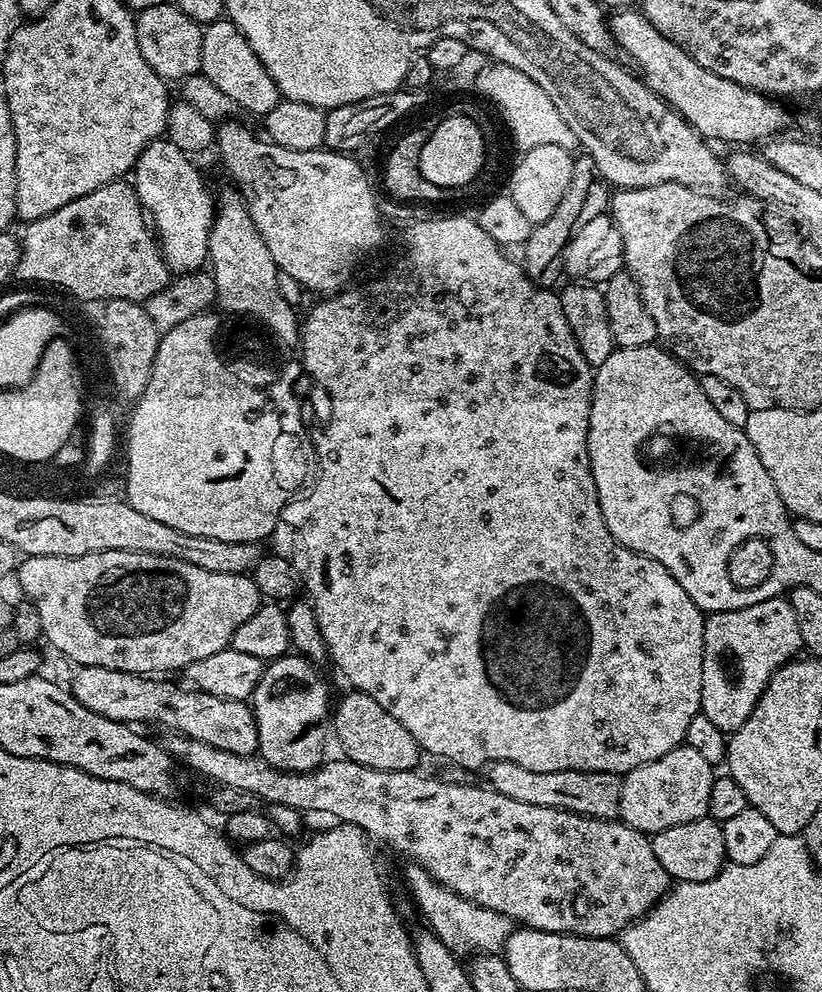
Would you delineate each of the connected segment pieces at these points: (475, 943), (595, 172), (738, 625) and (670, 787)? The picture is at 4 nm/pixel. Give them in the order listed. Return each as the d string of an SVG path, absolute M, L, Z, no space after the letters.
M419 866L409 867L408 872L408 888L412 891L412 896L416 899L416 904L420 907L422 915L428 919L427 927L436 933L439 940L452 949L457 954L471 953L475 950L477 953L491 952L499 953L504 947L504 941L508 939L510 931L510 921L507 916L498 914L489 908L478 908L470 903L466 898L454 895L451 890L444 888L441 884L437 884L436 880L426 871L425 868Z
M580 154L573 159L570 170L570 183L566 185L566 194L562 194L562 202L558 202L554 214L546 218L546 222L534 224L530 238L522 246L524 260L522 267L528 273L531 280L539 281L540 276L544 276L552 268L552 263L559 261L564 254L564 248L568 244L569 238L577 228L586 226L586 222L591 222L593 218L605 215L610 208L610 185L604 179L604 175L598 170L594 158L587 154Z
M775 596L766 602L746 606L742 610L714 612L704 617L704 649L702 650L702 698L700 710L718 730L731 734L752 716L754 706L766 690L770 678L789 660L801 655L804 643L798 630L798 614L794 614L791 599Z
M683 743L668 754L662 754L662 758L654 758L654 762L623 773L619 819L645 834L670 830L670 826L682 826L682 822L703 820L708 816L713 779L714 765Z

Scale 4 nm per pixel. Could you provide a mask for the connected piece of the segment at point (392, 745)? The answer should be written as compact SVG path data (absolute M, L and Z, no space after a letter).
M355 690L349 691L349 696L344 696L340 701L335 701L334 711L330 716L330 724L334 729L334 740L340 743L340 748L345 757L362 766L370 766L374 770L387 772L407 772L417 767L412 756L404 756L400 760L400 748L404 752L413 751L414 745L406 726L398 722L374 698Z

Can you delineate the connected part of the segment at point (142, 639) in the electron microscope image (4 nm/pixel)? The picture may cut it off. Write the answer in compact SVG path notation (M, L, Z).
M106 550L81 556L24 556L19 561L14 580L20 583L20 588L24 591L23 595L31 600L32 605L38 610L43 639L45 641L48 639L66 659L73 660L76 666L86 668L102 666L110 670L137 674L172 674L168 672L174 671L175 668L183 670L202 658L210 658L210 654L218 654L218 650L231 645L234 630L238 630L238 626L242 626L242 622L246 622L246 618L250 618L250 614L254 614L254 610L258 610L262 603L260 591L251 575L214 574L210 570L200 569L199 566L190 566L190 562L178 562L178 558L166 558L158 554L138 554L130 550Z

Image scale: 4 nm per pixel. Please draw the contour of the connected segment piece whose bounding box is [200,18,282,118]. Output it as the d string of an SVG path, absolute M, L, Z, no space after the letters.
M227 18L215 20L213 24L203 25L202 34L202 62L200 72L218 86L218 90L223 90L230 98L234 98L237 109L253 112L256 118L263 118L281 100L280 91L270 78L266 66L254 54L250 42L242 33L233 26L232 21Z

